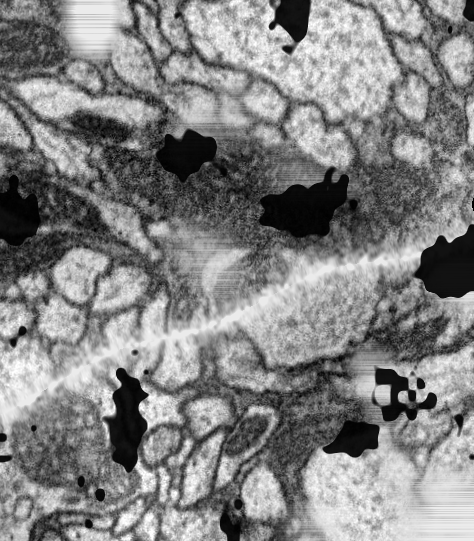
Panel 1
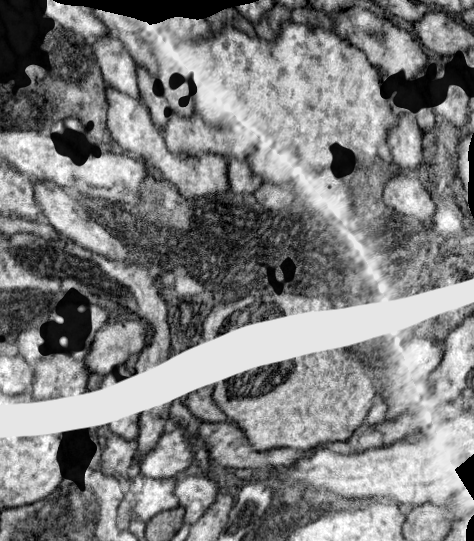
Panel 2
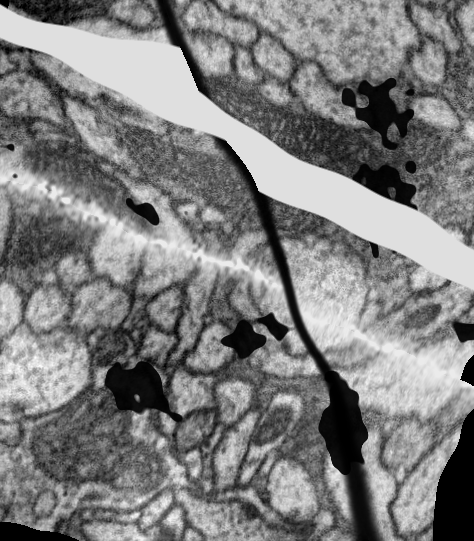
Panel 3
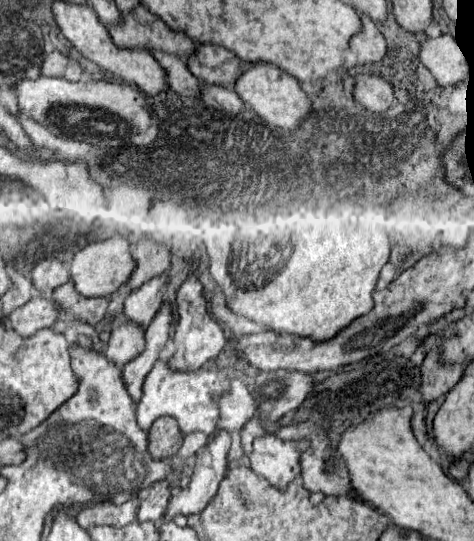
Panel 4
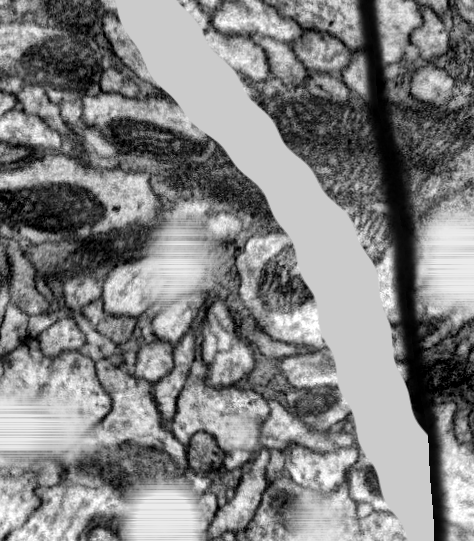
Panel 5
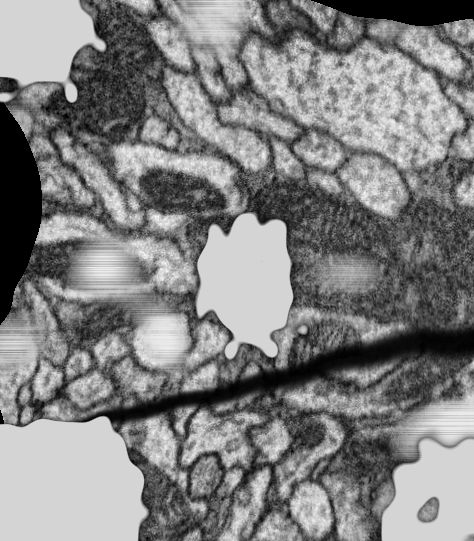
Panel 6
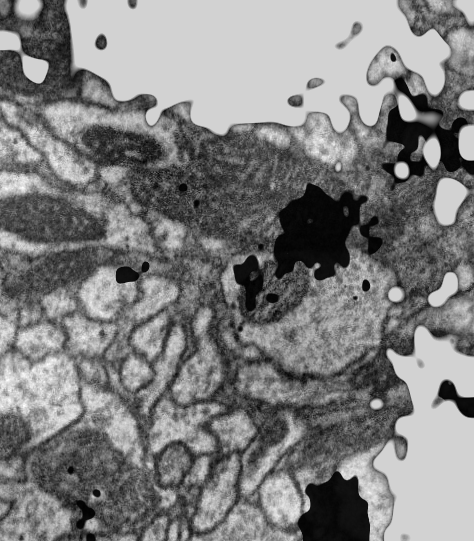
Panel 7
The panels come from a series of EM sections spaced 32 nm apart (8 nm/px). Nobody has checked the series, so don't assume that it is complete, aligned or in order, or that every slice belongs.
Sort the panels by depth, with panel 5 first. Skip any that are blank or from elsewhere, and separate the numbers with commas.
5, 4, 6, 7, 1, 3, 2

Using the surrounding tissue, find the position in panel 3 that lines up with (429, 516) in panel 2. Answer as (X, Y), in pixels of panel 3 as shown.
(409, 437)

